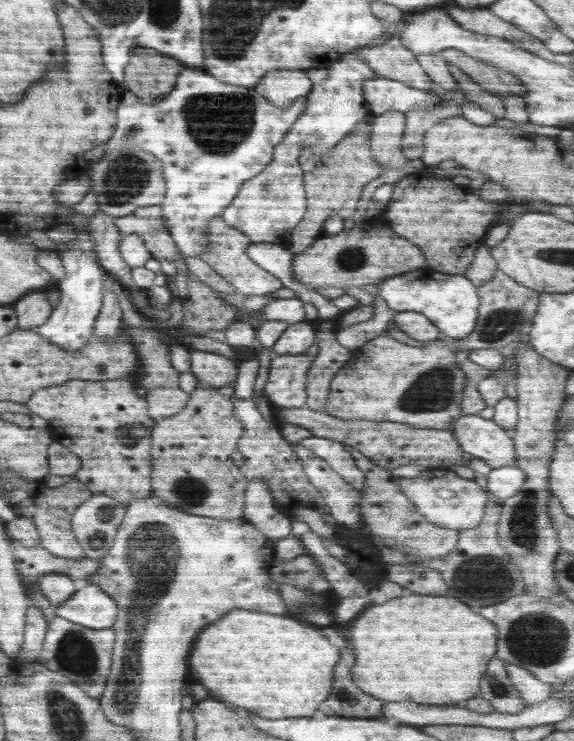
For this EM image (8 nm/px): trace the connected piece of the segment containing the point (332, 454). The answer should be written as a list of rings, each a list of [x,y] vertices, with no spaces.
[[[309,436],[296,443],[292,443],[292,448],[296,445],[306,447],[308,451],[312,451],[317,457],[323,458],[342,478],[354,487],[359,494],[359,502],[361,506],[361,490],[365,483],[365,473],[357,467],[354,457],[340,444],[337,440],[320,438],[317,436]]]

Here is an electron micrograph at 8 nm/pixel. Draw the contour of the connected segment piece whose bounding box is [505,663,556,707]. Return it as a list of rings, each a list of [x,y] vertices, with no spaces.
[[[507,663],[506,668],[509,679],[518,691],[526,707],[534,706],[551,696],[551,690],[556,689],[556,683],[542,682],[531,672],[520,668],[519,666]]]

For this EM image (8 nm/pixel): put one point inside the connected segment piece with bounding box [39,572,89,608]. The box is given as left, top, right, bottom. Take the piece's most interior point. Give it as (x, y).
(56, 587)

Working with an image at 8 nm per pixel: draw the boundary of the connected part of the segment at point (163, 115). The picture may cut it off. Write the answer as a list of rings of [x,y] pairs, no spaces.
[[[183,70],[178,75],[174,90],[161,98],[160,102],[144,104],[133,92],[126,90],[117,111],[117,130],[113,138],[106,142],[104,152],[142,149],[162,162],[162,179],[166,181],[166,192],[161,207],[170,237],[184,257],[200,256],[210,246],[210,241],[206,239],[206,227],[210,219],[222,214],[246,180],[255,178],[270,164],[274,149],[306,110],[308,98],[306,94],[292,105],[284,109],[278,108],[254,89],[222,82],[202,70]]]

